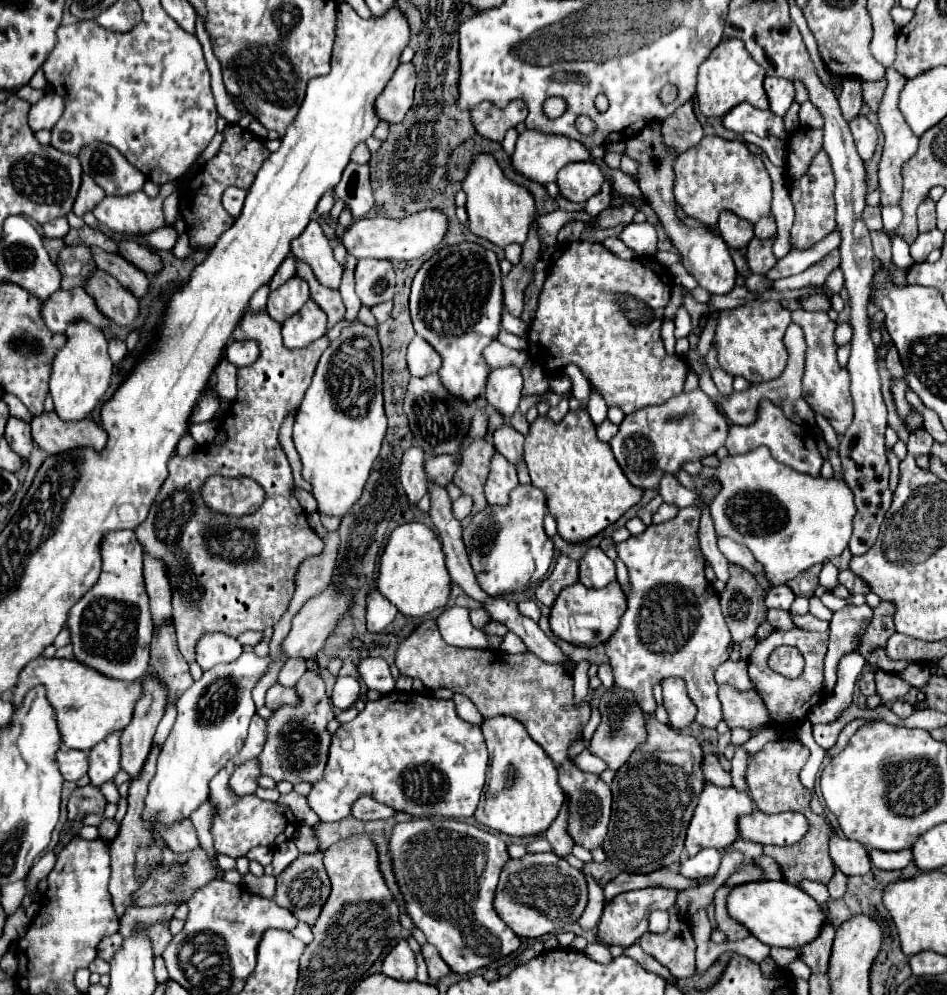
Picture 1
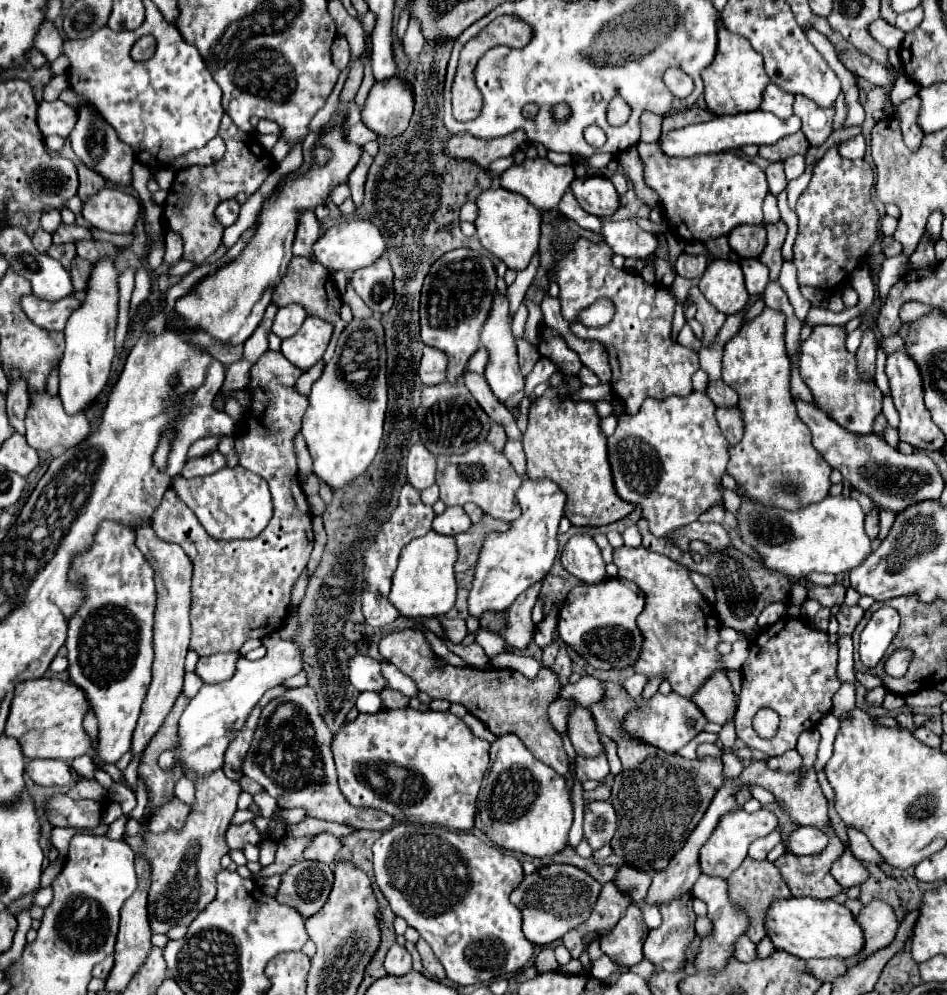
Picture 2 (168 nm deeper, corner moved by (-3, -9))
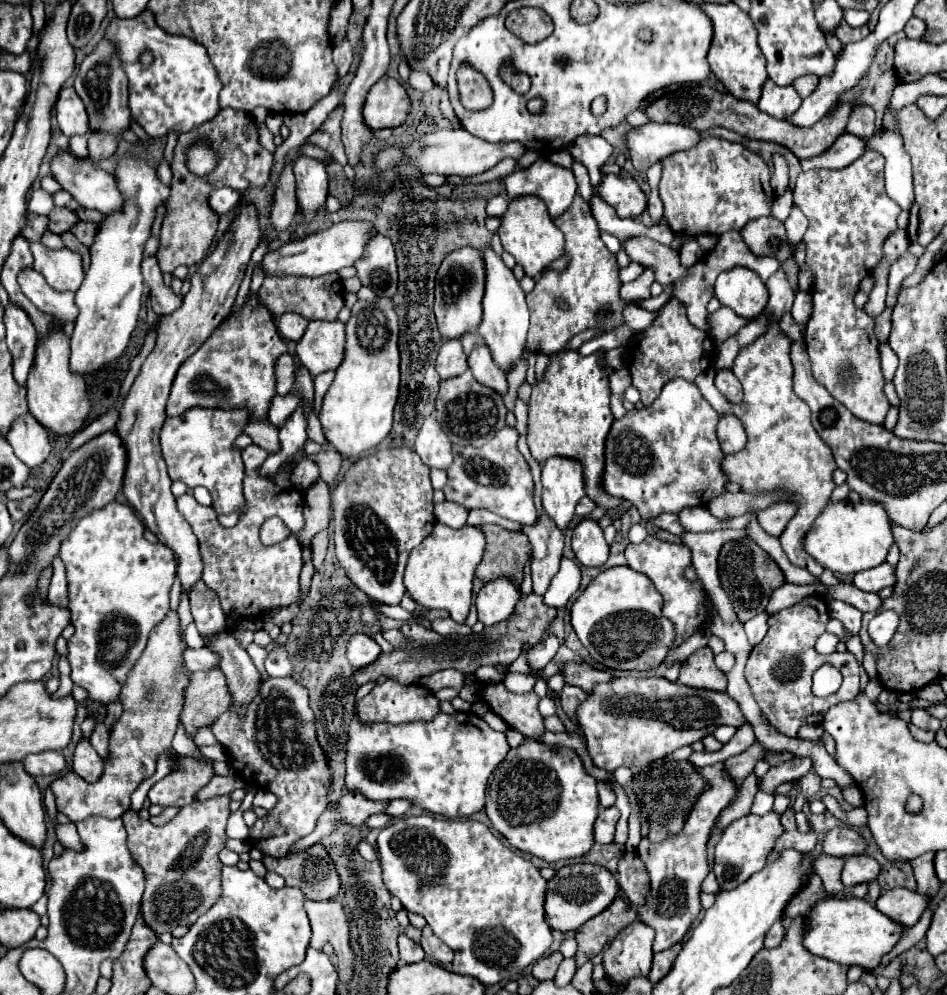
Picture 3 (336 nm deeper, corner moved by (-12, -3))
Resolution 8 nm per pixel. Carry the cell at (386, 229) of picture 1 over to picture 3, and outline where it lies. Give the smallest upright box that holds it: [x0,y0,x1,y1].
[262,220,376,278]

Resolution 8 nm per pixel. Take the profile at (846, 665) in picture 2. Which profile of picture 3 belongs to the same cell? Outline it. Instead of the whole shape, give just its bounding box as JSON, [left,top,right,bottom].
[830,600,862,638]

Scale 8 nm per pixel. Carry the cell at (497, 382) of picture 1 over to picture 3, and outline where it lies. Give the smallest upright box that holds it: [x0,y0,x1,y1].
[478,248,528,372]

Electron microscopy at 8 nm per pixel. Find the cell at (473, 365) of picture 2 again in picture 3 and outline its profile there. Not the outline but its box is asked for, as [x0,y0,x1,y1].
[460,332,484,354]

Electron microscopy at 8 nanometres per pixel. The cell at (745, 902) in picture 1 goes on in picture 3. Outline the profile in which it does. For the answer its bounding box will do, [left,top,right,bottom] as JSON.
[804,896,902,968]

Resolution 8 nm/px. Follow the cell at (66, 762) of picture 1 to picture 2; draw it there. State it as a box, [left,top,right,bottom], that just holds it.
[25,760,71,786]

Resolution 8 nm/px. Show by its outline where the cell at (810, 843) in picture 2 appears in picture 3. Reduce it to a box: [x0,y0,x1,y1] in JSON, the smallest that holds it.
[822,826,866,856]

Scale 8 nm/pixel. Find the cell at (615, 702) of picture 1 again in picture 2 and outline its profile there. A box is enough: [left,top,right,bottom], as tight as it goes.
[567,704,599,754]

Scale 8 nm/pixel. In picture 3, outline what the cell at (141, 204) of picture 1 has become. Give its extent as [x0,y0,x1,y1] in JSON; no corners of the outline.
[50,152,122,214]

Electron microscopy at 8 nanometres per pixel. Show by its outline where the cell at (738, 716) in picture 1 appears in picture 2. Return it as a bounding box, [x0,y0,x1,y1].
[691,670,737,724]

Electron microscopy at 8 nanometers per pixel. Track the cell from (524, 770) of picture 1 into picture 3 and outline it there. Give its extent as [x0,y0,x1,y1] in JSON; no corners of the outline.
[486,738,598,862]

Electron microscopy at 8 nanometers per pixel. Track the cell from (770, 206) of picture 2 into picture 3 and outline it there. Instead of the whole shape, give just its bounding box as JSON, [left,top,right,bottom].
[772,156,788,196]

